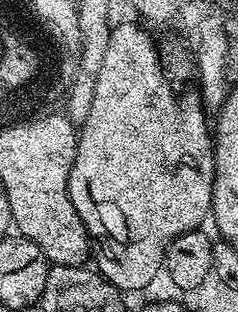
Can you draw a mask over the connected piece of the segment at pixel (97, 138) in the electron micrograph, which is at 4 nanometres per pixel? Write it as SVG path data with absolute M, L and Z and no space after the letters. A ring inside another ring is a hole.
M133 22L116 23L111 32L111 40L107 40L107 52L103 55L103 68L99 68L99 80L95 84L95 100L91 100L91 112L87 112L84 122L80 123L77 135L77 151L75 164L69 173L69 195L71 204L75 204L75 212L79 212L79 220L89 233L91 254L97 263L95 269L102 274L112 286L122 292L128 290L144 291L147 284L157 282L165 264L167 248L179 236L198 229L201 221L210 217L213 209L213 177L215 176L215 160L213 159L214 135L211 133L211 122L204 108L201 106L200 97L196 93L185 94L181 102L177 99L174 83L165 73L162 55L158 52L153 38L144 30L144 25L136 26Z

